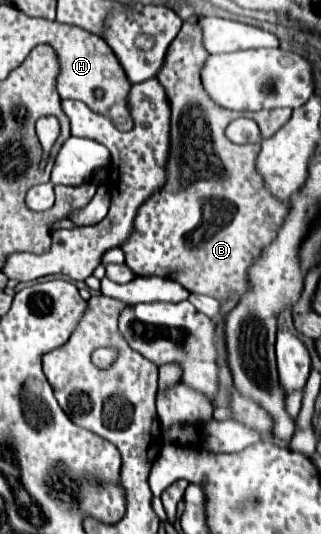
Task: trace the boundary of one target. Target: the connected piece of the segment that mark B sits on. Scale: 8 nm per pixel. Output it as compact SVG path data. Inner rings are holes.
M193 17L183 21L179 35L167 51L165 65L157 75L171 105L171 157L167 165L167 183L159 193L155 193L155 197L141 205L133 235L121 249L125 251L125 263L137 277L169 277L181 283L189 293L203 293L215 299L239 303L241 297L251 291L247 269L259 259L259 255L263 255L263 249L275 241L275 233L289 213L289 201L277 201L259 175L255 161L261 147L235 145L225 137L225 129L233 119L249 117L259 125L261 135L267 139L273 137L273 133L283 127L287 119L291 119L291 109L237 113L219 107L211 97L207 97L201 83L201 69L207 57L209 53L203 49L203 31L199 29L199 19Z

